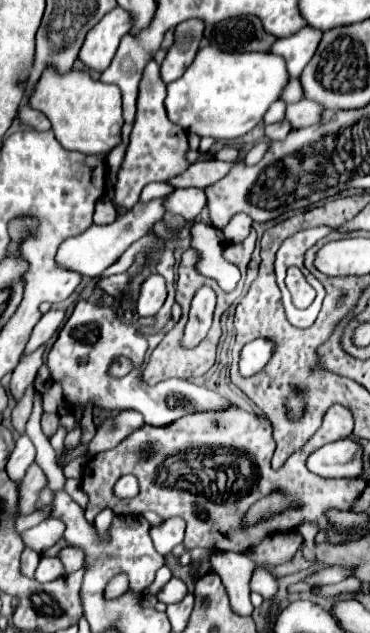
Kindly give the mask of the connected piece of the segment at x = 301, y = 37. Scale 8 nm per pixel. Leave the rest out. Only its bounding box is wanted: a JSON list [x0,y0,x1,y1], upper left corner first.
[268,26,322,78]

